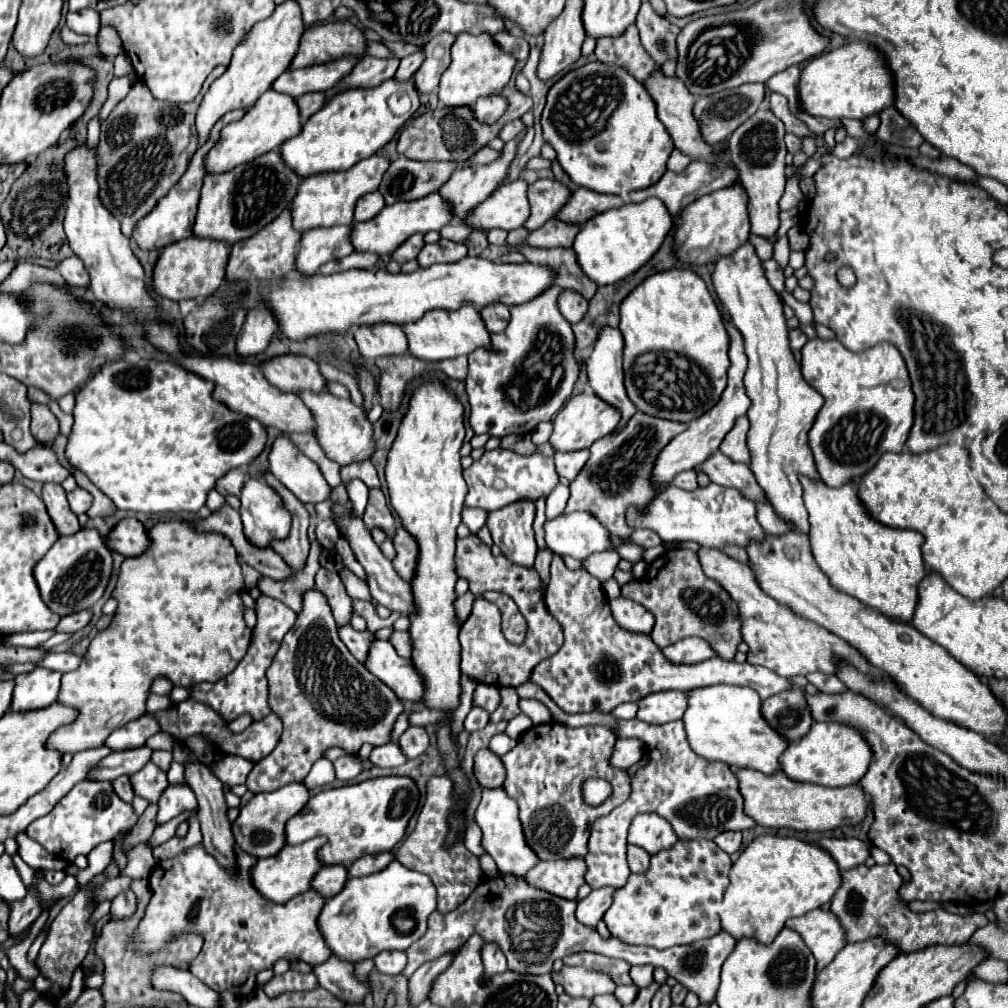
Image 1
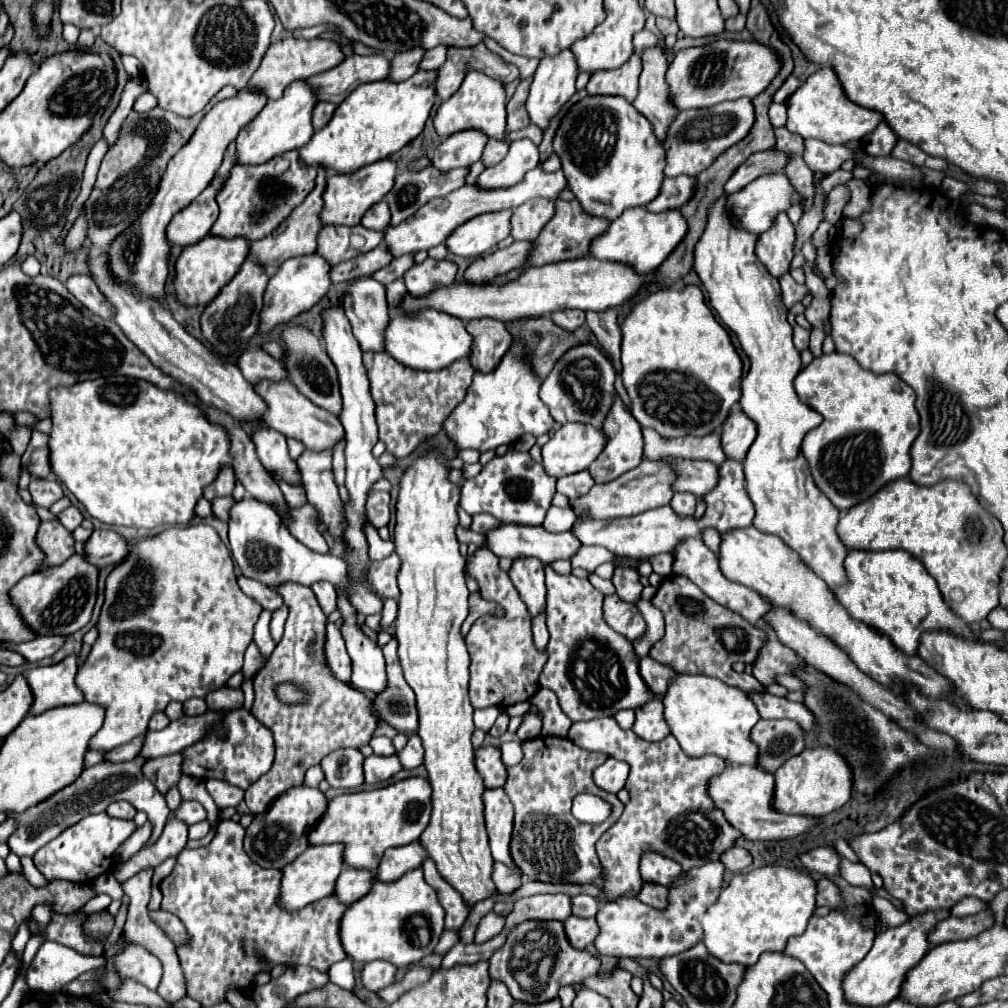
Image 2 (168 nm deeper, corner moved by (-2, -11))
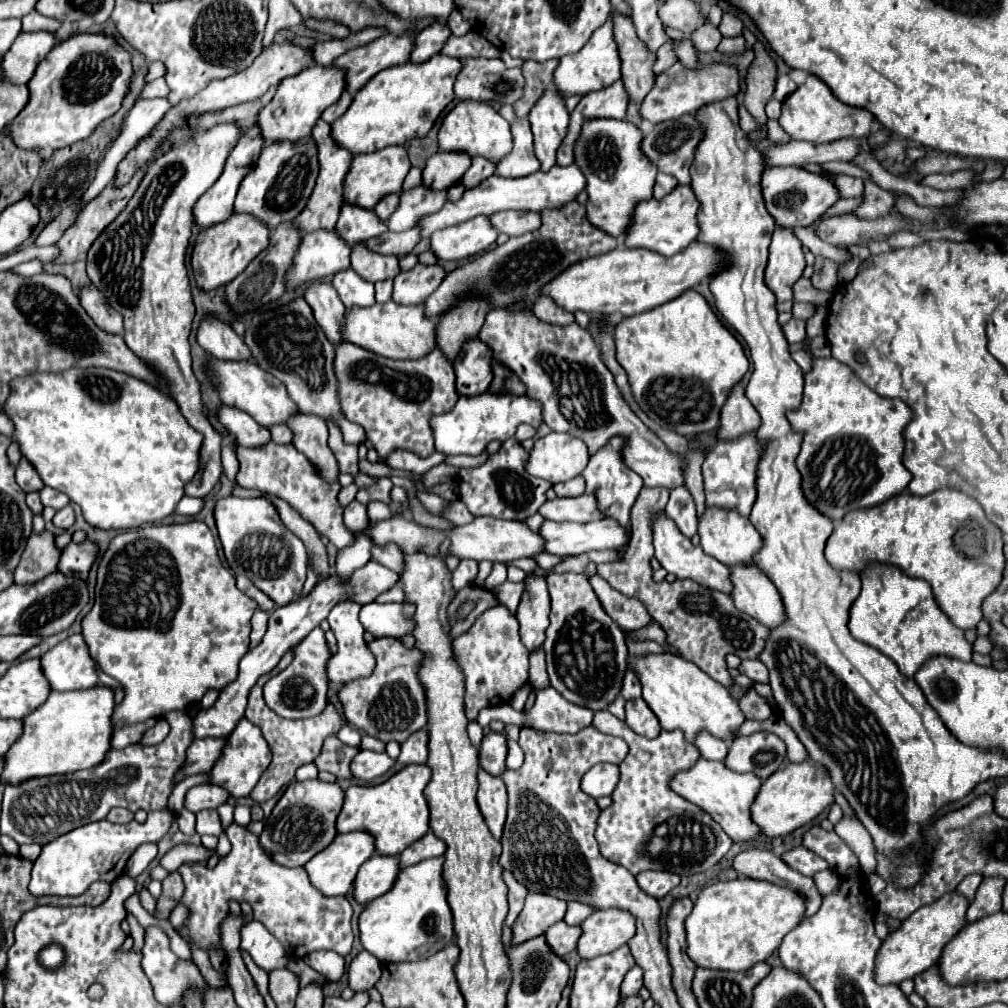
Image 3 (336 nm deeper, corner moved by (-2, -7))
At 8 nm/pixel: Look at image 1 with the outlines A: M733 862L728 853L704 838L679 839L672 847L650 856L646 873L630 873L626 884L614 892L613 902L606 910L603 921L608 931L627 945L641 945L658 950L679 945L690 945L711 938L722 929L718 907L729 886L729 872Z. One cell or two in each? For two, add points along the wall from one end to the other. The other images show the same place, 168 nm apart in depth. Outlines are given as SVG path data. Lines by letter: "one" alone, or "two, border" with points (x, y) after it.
A: one

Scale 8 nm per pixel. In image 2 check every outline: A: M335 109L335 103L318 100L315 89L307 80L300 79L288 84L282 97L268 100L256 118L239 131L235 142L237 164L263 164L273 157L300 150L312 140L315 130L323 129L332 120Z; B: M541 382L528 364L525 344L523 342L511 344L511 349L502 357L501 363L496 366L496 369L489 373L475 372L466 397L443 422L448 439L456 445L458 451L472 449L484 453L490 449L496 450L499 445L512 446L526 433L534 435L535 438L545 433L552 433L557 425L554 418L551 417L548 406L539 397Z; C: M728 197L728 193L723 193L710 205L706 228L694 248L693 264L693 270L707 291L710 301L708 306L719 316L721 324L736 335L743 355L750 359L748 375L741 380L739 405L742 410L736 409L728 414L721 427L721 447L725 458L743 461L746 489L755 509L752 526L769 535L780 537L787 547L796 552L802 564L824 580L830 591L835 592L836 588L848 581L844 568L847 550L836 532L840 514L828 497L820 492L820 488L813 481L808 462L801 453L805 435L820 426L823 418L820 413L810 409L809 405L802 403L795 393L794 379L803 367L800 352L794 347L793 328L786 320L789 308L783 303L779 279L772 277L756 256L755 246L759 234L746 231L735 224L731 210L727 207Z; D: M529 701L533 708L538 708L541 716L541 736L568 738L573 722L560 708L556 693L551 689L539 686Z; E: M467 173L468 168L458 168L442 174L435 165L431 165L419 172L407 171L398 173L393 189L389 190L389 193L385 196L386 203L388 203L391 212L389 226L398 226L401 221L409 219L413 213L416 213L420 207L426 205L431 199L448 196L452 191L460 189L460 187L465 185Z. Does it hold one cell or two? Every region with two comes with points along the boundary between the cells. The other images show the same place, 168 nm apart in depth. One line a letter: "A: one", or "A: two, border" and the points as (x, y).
A: two, border (319, 101), (312, 110), (312, 126), (315, 129)
B: one
C: two, border (741, 411), (743, 410), (750, 417), (756, 428), (755, 439), (749, 446), (743, 460)
D: one
E: one

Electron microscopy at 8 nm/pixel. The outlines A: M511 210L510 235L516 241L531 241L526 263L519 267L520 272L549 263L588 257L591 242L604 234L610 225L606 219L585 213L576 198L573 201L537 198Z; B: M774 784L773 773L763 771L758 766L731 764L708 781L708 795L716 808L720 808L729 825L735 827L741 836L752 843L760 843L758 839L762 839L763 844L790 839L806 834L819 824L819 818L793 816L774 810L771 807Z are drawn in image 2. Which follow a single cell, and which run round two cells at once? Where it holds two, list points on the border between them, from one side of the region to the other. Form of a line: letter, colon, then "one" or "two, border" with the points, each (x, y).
A: two, border (555, 200), (553, 202), (553, 213), (531, 242)
B: one

